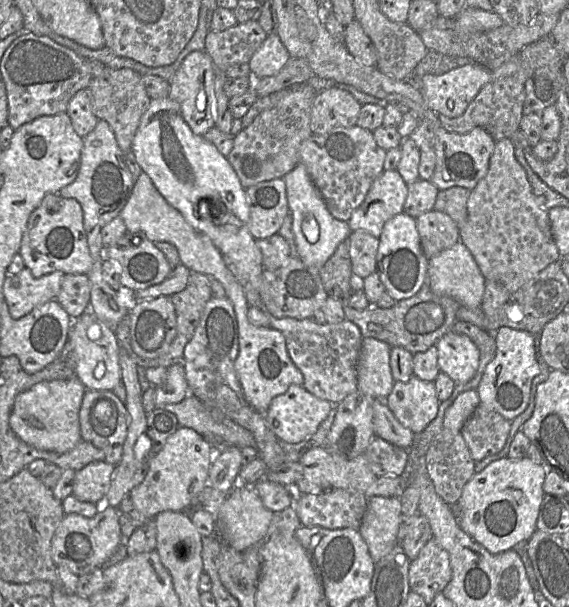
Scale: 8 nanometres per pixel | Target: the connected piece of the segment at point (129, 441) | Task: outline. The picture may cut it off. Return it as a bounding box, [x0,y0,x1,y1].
[104,348,152,509]

